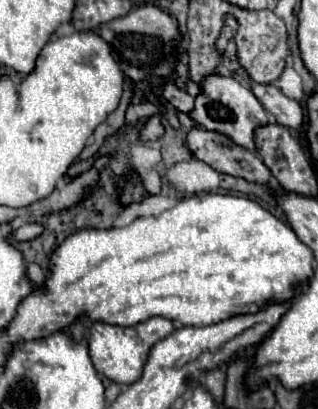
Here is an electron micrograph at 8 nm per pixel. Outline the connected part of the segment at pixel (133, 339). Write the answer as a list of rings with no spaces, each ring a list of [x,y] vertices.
[[[152,317],[148,321],[142,321],[134,327],[120,327],[120,325],[108,325],[102,321],[94,321],[88,333],[88,347],[90,347],[90,359],[98,373],[106,375],[108,379],[130,385],[140,379],[142,367],[148,359],[148,351],[154,343],[168,337],[174,331],[174,323],[166,317]]]

